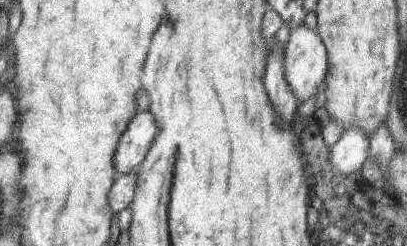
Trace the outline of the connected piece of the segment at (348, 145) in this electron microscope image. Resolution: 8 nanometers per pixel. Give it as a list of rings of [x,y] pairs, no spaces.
[[[347,129],[330,147],[329,163],[337,175],[361,172],[369,153],[369,137],[361,129]]]

